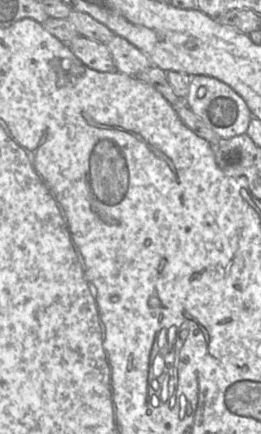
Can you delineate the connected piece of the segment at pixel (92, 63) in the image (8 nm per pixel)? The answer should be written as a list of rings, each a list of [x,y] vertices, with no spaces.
[[[77,34],[67,46],[88,68],[101,73],[115,72],[114,61],[106,44]]]

